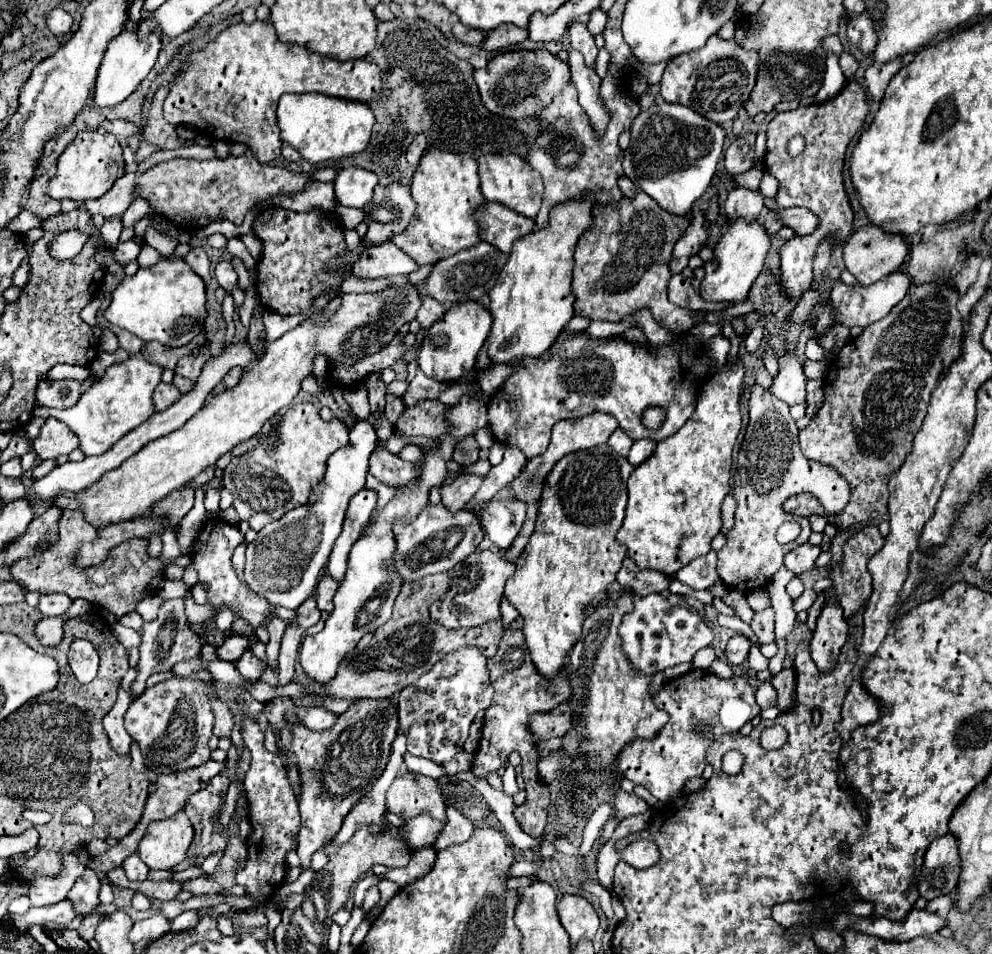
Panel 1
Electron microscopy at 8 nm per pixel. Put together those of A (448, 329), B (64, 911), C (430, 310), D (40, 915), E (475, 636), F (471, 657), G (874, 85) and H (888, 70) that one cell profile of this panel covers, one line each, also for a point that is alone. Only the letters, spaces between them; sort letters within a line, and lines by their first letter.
A
B D
C
E
F
G H

